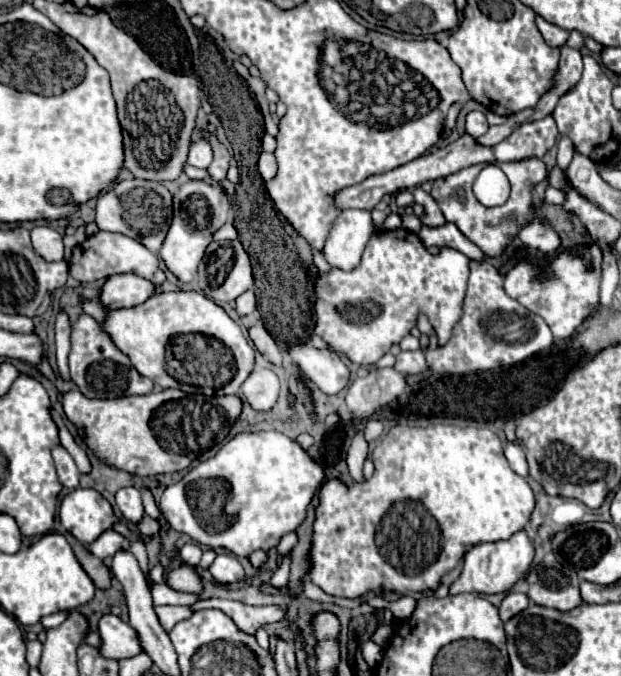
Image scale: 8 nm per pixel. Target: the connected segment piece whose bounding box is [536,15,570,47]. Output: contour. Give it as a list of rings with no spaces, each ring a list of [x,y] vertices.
[[[536,15],[536,25],[538,25],[538,29],[540,29],[544,41],[546,41],[550,47],[562,47],[562,45],[566,43],[568,35],[570,35],[566,29],[560,29],[558,25],[548,23],[548,21],[542,19],[540,15]]]

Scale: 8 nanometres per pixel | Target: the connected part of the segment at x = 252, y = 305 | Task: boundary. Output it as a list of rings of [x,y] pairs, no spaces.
[[[252,289],[246,291],[246,293],[242,293],[236,299],[236,311],[238,311],[238,315],[248,315],[248,313],[256,311],[256,295],[254,295]]]

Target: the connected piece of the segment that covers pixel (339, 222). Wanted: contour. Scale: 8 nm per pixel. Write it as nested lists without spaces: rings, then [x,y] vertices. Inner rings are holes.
[[[344,209],[334,219],[324,245],[324,257],[332,267],[350,271],[360,263],[362,251],[374,233],[372,215],[364,209]]]

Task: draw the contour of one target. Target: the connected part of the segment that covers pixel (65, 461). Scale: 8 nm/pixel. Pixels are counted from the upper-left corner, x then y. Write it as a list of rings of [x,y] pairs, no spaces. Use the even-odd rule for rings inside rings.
[[[56,447],[52,451],[52,457],[54,457],[54,465],[56,465],[56,473],[60,477],[60,483],[66,489],[76,489],[78,481],[80,481],[80,471],[78,471],[72,455],[64,447]]]

